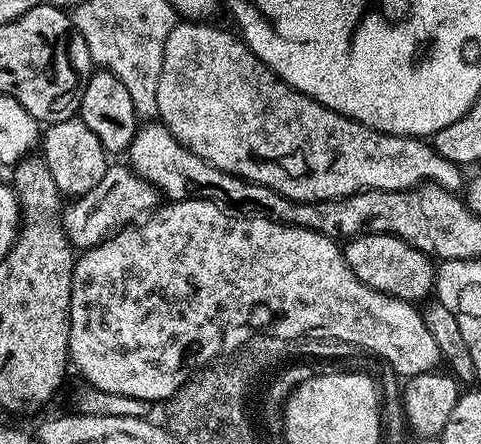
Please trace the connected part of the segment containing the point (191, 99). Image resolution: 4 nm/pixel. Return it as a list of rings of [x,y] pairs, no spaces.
[[[187,18],[176,23],[175,27],[171,29],[165,44],[163,73],[159,79],[159,89],[157,90],[158,119],[186,148],[193,154],[200,156],[205,162],[209,162],[226,172],[232,172],[234,176],[252,180],[261,186],[269,186],[273,190],[277,190],[277,194],[281,194],[290,200],[300,200],[303,204],[315,204],[319,200],[339,200],[342,196],[352,196],[355,192],[372,192],[373,190],[410,192],[412,188],[418,188],[429,183],[438,184],[440,188],[453,193],[458,193],[462,184],[464,187],[464,169],[460,165],[449,162],[449,158],[441,158],[441,154],[437,154],[437,150],[426,139],[417,136],[392,136],[389,132],[378,132],[375,128],[370,128],[361,122],[341,115],[340,112],[334,112],[332,108],[327,108],[321,102],[309,98],[284,82],[276,72],[261,63],[251,53],[251,49],[243,43],[234,31],[231,32],[226,32],[223,28],[214,28],[211,22],[200,22]]]

